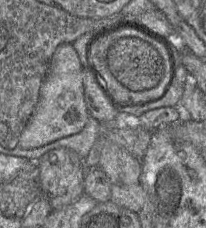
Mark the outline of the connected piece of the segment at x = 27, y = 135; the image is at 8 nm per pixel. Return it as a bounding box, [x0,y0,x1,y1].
[19,43,89,149]

